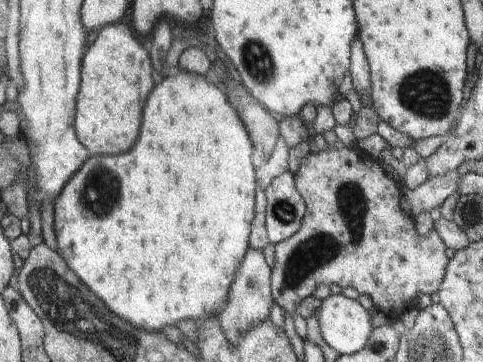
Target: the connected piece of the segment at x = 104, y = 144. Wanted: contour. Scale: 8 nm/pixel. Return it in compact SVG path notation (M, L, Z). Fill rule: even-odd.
M121 23L101 27L96 40L85 49L74 127L79 142L91 157L127 152L137 140L143 104L155 86L154 68L147 53L131 29Z

